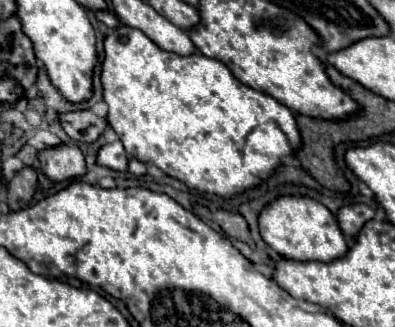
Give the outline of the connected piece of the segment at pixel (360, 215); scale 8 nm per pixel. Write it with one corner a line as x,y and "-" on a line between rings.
346,204
338,210
336,214
340,230
346,234
346,238
354,238
356,232
360,232
360,228
364,226
364,222
374,218
374,210
368,204

